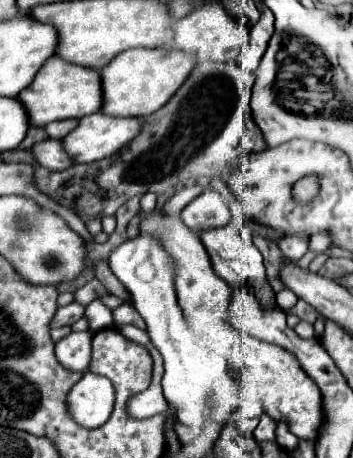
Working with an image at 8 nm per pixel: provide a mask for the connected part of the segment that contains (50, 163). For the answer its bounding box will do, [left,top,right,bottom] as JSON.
[32,138,72,170]

